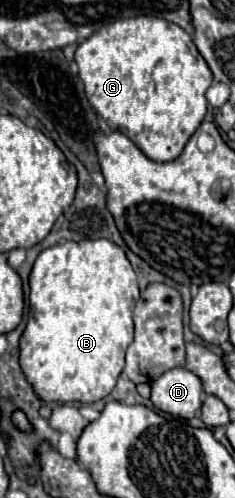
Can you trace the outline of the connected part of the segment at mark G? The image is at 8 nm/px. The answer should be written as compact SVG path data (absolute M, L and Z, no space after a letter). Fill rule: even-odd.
M152 16L110 22L76 48L74 60L94 112L110 126L110 130L128 136L154 162L170 162L178 158L206 116L208 102L204 94L212 84L212 72L194 46L192 36L174 22Z

